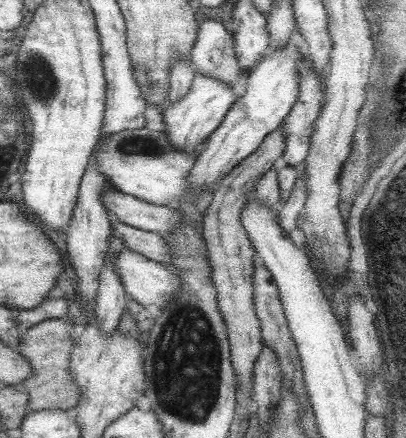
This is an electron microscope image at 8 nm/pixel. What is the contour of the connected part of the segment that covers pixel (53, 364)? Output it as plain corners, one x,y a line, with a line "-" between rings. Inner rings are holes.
52,298
43,300
39,306
30,310
17,311
15,322
21,331
21,342
17,352
31,368
29,378
21,382
19,388
27,395
27,412
47,410
67,410
73,408
78,401
77,385
69,379
68,361
74,344
73,324
65,319
68,310
67,301

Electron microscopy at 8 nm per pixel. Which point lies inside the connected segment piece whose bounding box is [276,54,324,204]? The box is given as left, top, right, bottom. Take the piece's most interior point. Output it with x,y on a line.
297,126

